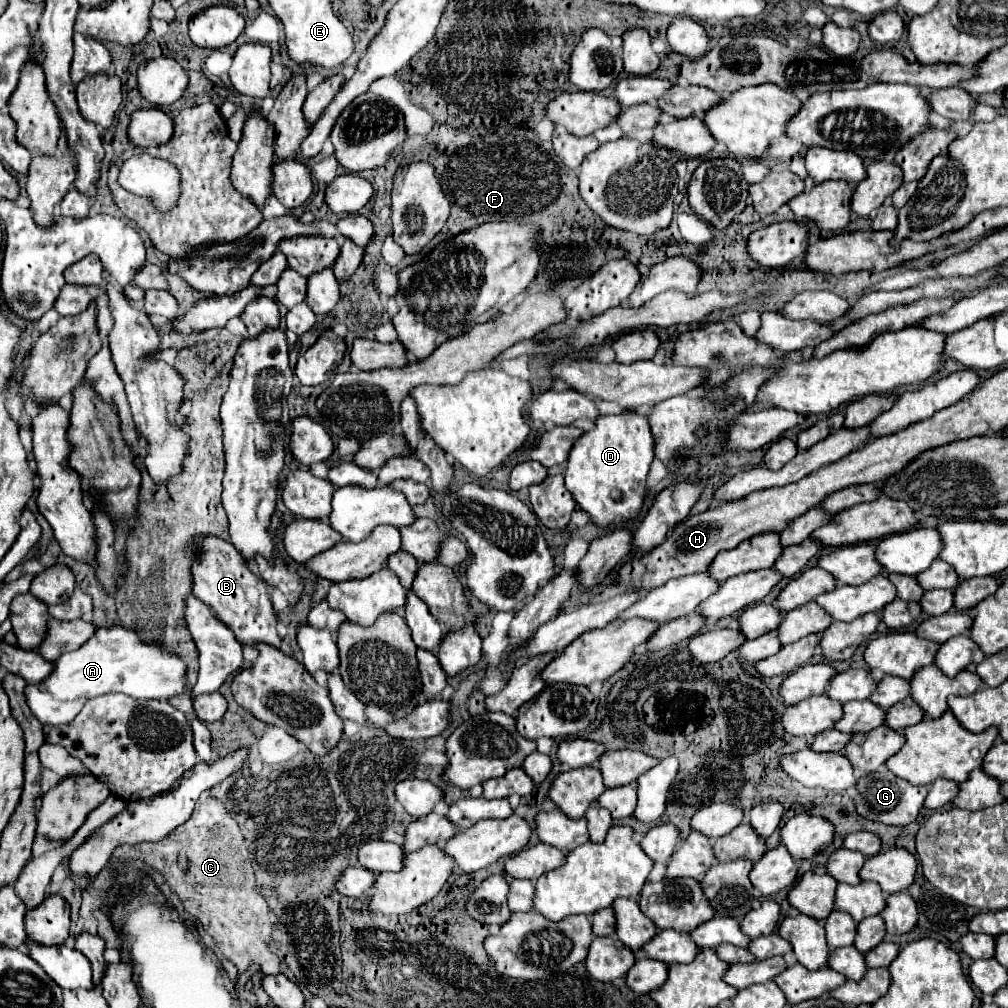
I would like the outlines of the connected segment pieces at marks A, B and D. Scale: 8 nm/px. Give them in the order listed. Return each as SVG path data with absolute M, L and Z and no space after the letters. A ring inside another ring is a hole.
M116 625L116 627L100 627L96 631L96 635L90 641L86 641L80 649L64 653L54 663L54 671L46 681L26 687L26 697L28 697L28 705L34 713L34 717L40 723L44 723L44 725L66 725L80 713L80 709L84 707L84 703L90 697L98 697L98 695L106 695L106 693L126 693L134 699L168 701L172 697L182 695L184 691L186 691L186 663L182 663L182 659L168 653L160 645L142 641L134 629Z
M202 537L200 541L202 547L192 565L194 597L210 605L214 615L234 631L236 639L242 645L254 647L256 643L268 643L272 647L280 647L282 641L276 633L278 619L266 583L250 569L246 559L242 559L242 555L236 551L236 547L230 541L218 537ZM250 589L256 589L256 597L248 595Z
M638 413L602 415L596 429L584 433L572 447L566 469L566 489L596 527L608 529L616 521L638 517L646 495L646 475L654 459L654 439L648 419Z

